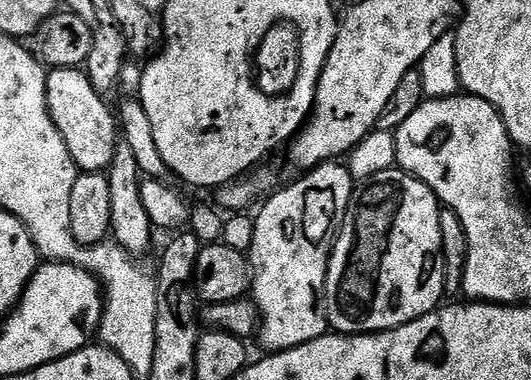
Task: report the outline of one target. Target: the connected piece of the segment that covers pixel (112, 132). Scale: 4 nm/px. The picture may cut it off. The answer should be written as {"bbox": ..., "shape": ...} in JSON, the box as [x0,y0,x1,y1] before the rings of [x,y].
{"bbox":[48,67,122,172],"shape":[[[58,67],[48,77],[48,111],[54,125],[66,141],[66,149],[81,172],[107,172],[112,166],[122,135],[113,108],[90,85],[87,74],[75,67]]]}

